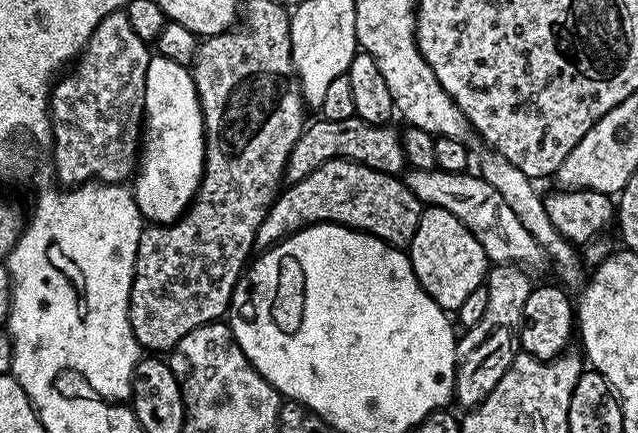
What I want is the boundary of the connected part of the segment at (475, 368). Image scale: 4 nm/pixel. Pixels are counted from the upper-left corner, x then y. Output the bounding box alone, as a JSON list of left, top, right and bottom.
[453,264,533,410]

